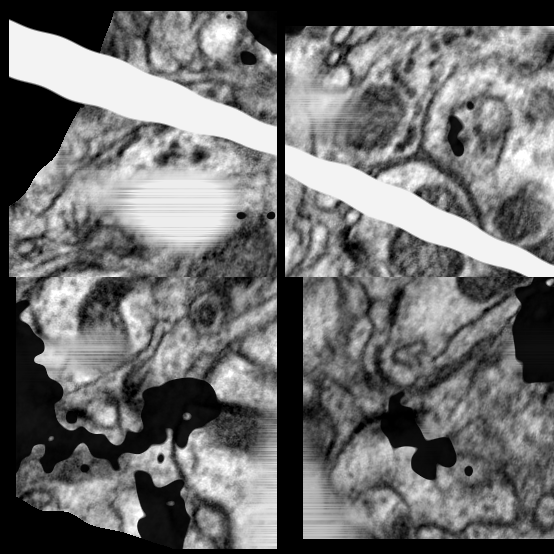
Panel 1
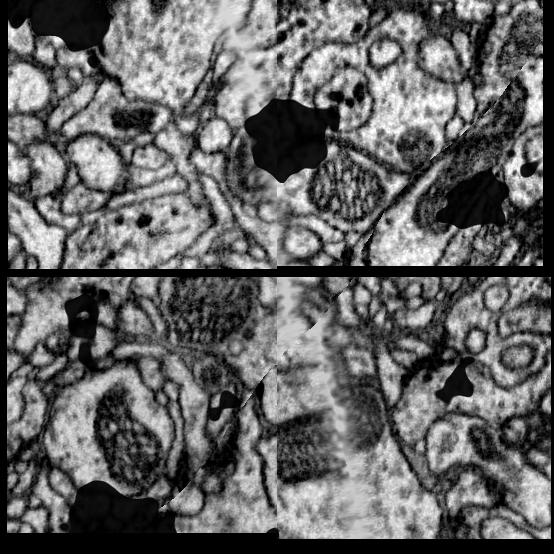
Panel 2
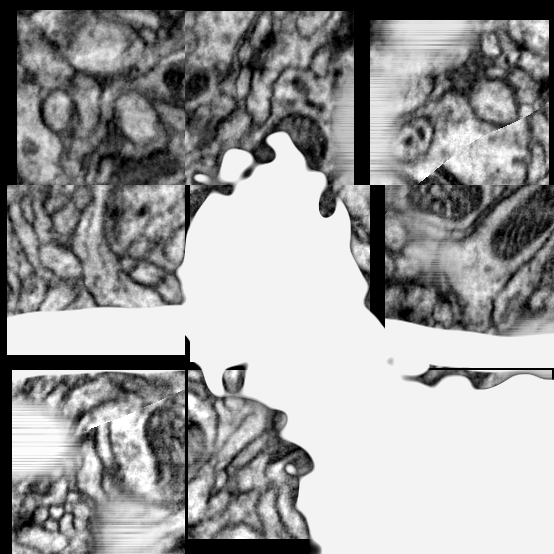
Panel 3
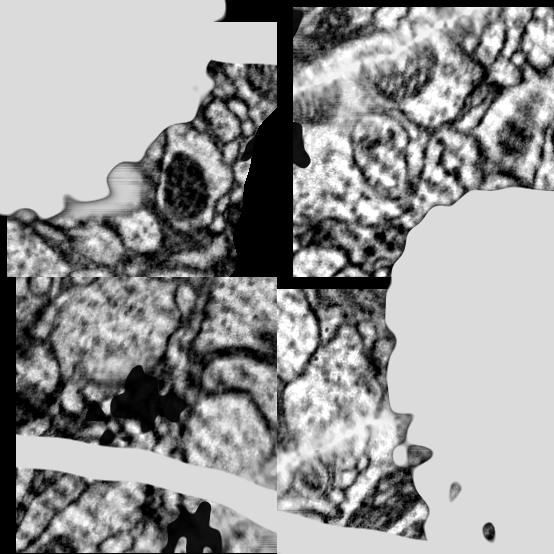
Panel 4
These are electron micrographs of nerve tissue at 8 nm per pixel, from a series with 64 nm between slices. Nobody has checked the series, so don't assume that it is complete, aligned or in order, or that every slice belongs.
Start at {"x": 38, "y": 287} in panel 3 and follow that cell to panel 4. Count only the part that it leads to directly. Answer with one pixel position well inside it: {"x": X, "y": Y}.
{"x": 225, "y": 124}

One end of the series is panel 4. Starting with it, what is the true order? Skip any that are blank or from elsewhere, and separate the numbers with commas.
4, 1, 2, 3

